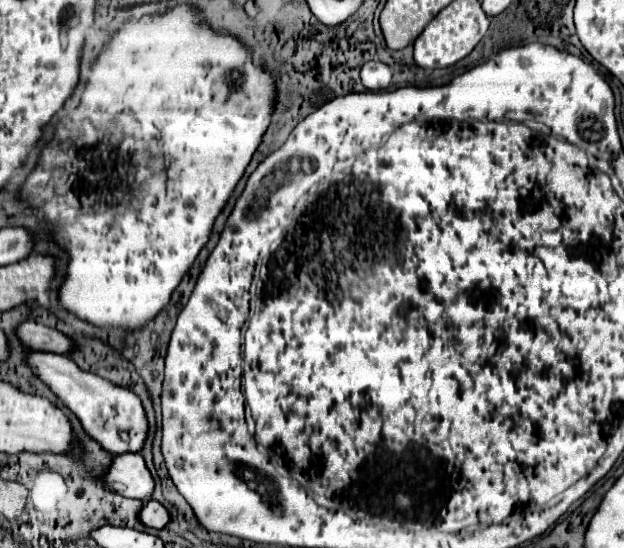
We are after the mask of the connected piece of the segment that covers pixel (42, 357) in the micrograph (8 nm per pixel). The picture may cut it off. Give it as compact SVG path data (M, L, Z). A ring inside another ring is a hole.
M30 352L28 364L36 370L36 376L52 388L52 392L80 418L84 430L114 454L136 454L144 448L148 434L148 418L142 400L124 386L116 386L96 374L80 370L68 356L52 352Z

